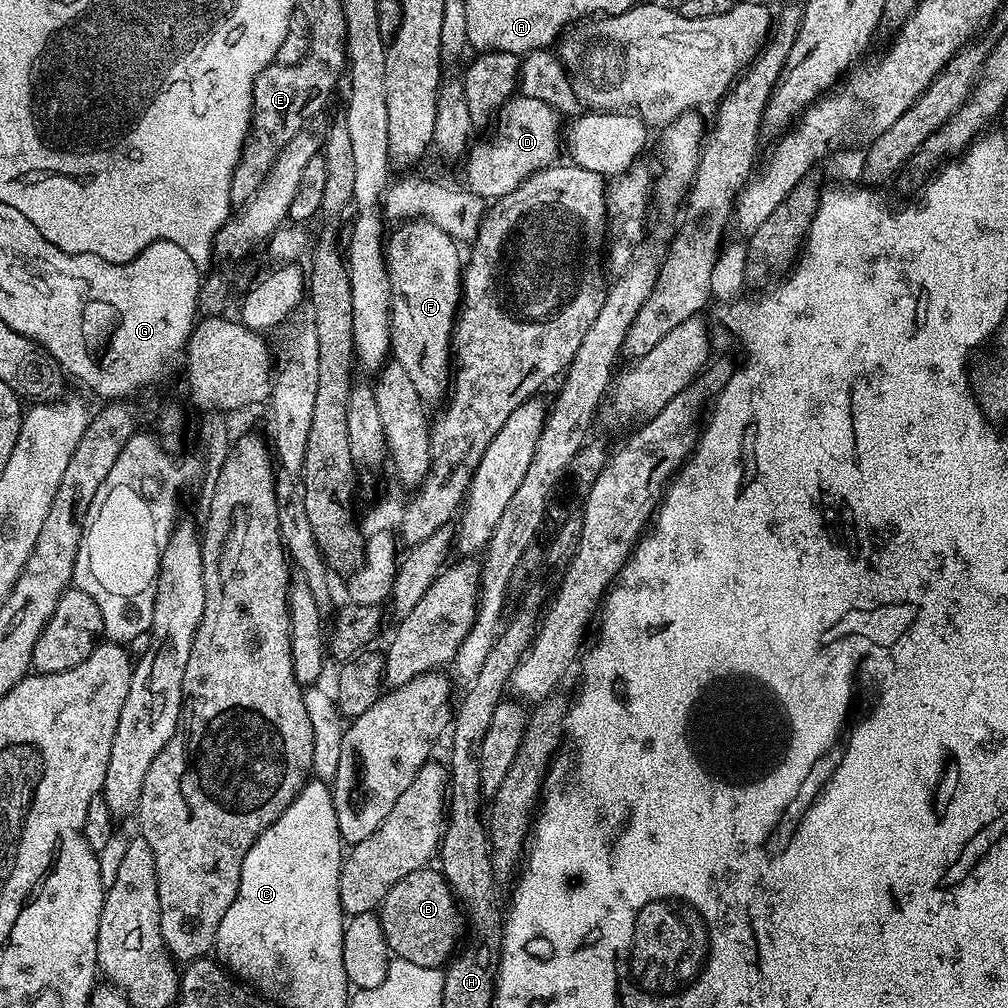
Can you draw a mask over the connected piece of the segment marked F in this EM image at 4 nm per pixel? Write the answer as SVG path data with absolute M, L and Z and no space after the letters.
M415 219L405 223L403 226L397 227L396 233L389 235L386 240L386 259L388 261L388 277L392 282L392 306L391 306L391 351L394 358L401 366L405 367L406 374L414 381L414 386L418 390L418 394L429 405L436 404L445 399L450 392L450 377L454 372L454 329L456 327L456 319L458 317L458 309L462 303L462 256L460 260L460 252L457 241L453 240L450 234L446 234L445 230L440 230L438 226L426 219Z

